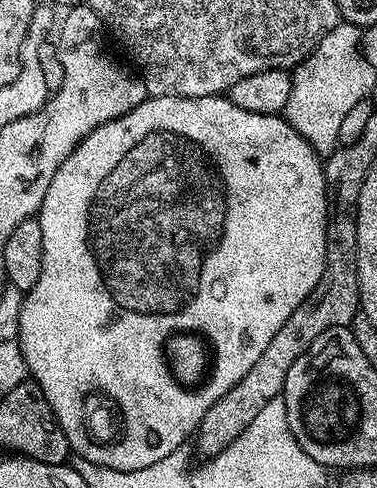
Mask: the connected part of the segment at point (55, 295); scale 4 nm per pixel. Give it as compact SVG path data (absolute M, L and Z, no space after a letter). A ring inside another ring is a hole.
M209 95L209 96L208 96L208 97L200 97L200 98L199 98L199 99L189 99L189 98L188 98L188 97L160 97L160 98L159 98L159 99L155 99L155 98L153 98L153 97L147 97L147 99L146 99L146 100L145 100L145 101L143 101L143 103L141 103L141 104L140 104L140 106L138 106L138 107L137 107L137 108L136 108L136 109L132 109L132 110L131 110L131 111L130 111L130 112L129 112L129 113L127 113L127 114L126 114L126 115L125 115L125 116L124 116L124 117L120 117L120 118L119 118L119 119L113 119L113 120L112 120L112 121L108 121L108 122L107 122L107 123L105 123L105 124L104 124L104 125L100 125L100 126L99 126L99 127L97 127L97 128L96 128L96 129L95 129L95 130L94 130L94 132L92 132L92 133L91 133L91 134L90 134L90 135L89 135L89 136L88 136L88 137L84 137L84 138L83 138L83 139L82 139L82 141L81 141L81 143L79 143L79 144L78 144L78 147L77 147L77 149L76 149L76 150L74 150L74 151L73 151L73 152L72 152L72 154L71 154L71 155L70 155L70 156L68 156L68 158L66 158L66 160L64 160L64 162L62 162L62 164L61 164L61 165L60 165L60 169L56 169L56 177L52 177L52 185L48 185L48 193L47 193L47 194L46 194L46 196L45 196L45 197L44 197L44 201L43 201L43 202L42 202L42 210L41 210L41 212L40 212L40 214L39 214L39 215L38 215L38 216L37 216L37 221L38 221L38 223L39 223L39 224L40 224L40 225L41 225L41 227L42 227L42 232L43 232L43 233L44 233L44 261L43 261L43 262L42 262L42 272L41 272L41 273L40 273L40 281L36 281L36 285L35 285L35 286L34 286L34 287L33 287L33 289L32 289L32 290L31 290L31 291L28 291L28 292L25 292L25 295L24 295L24 298L23 298L23 300L22 300L22 308L21 308L21 309L20 309L20 317L19 317L19 318L18 318L18 328L19 328L19 329L20 329L20 345L21 345L21 346L22 346L22 352L23 352L23 353L24 353L24 359L25 359L25 361L26 361L26 370L27 370L27 372L28 372L28 375L29 375L29 378L30 378L30 379L31 379L31 380L33 380L33 382L35 382L35 383L38 383L38 384L39 384L39 385L40 385L40 389L41 389L41 390L42 390L42 392L43 392L43 393L44 393L44 397L45 397L45 398L46 398L46 400L47 400L47 401L48 401L48 405L52 405L52 413L53 413L53 414L54 414L54 416L55 416L55 417L56 417L56 421L57 421L57 422L58 422L58 424L59 424L59 425L60 425L60 429L64 429L64 437L68 437L68 445L69 445L69 446L70 446L70 450L71 450L71 452L73 452L73 454L75 454L75 455L79 455L79 457L81 457L81 458L87 458L87 459L88 459L88 461L92 461L92 462L95 462L95 463L96 463L96 465L108 465L108 469L120 469L120 470L121 470L121 471L127 471L127 470L128 470L128 469L145 469L145 468L146 468L146 467L147 467L147 466L148 466L148 465L156 465L156 461L161 461L161 460L162 460L162 459L163 459L163 457L168 457L168 456L169 456L169 455L172 455L172 454L175 454L175 452L177 452L177 451L178 451L178 450L179 450L179 448L181 448L181 447L178 447L178 446L180 446L180 445L181 445L181 443L182 443L182 442L184 442L184 441L185 441L185 439L186 439L186 438L188 438L188 437L189 437L189 435L190 435L190 438L191 438L191 436L193 436L193 435L194 435L194 434L195 434L195 432L197 432L197 430L198 430L198 426L199 426L199 425L200 425L200 421L204 421L204 413L208 413L208 409L212 409L212 405L216 405L216 401L220 401L220 397L224 397L224 393L228 393L228 389L232 389L232 385L236 385L236 384L237 384L237 383L238 383L238 382L239 382L239 381L241 381L241 380L242 380L242 378L243 378L243 377L244 377L244 373L248 373L248 369L252 369L252 365L256 365L256 361L260 361L260 357L261 357L261 355L262 355L262 354L263 354L263 353L264 353L264 349L268 349L268 345L269 345L269 344L270 344L270 343L271 343L271 341L272 341L272 337L276 337L276 333L280 333L280 325L284 325L284 321L288 321L288 317L292 317L292 313L296 313L296 309L297 309L297 308L298 308L298 307L299 307L299 306L300 306L300 304L302 304L302 302L303 302L303 301L305 301L305 299L307 299L307 297L309 297L309 295L310 295L310 294L311 294L311 293L312 293L312 289L316 289L316 285L317 285L317 284L318 284L318 283L319 283L319 282L320 282L320 280L321 280L321 279L322 279L322 274L323 274L323 273L324 273L324 269L325 269L325 268L326 268L326 221L327 221L327 218L328 218L328 196L327 196L327 193L326 193L326 172L325 172L325 170L324 170L324 163L323 163L323 160L322 160L322 159L321 159L321 158L320 158L320 156L318 156L318 154L317 154L317 153L316 153L316 152L315 152L315 151L314 151L314 150L313 150L313 149L312 149L312 145L310 145L310 144L309 144L309 143L308 143L308 141L307 141L307 140L306 140L306 139L305 139L305 138L304 138L304 137L303 137L303 136L302 136L302 134L301 134L301 133L300 133L300 132L298 132L298 131L297 131L297 129L296 129L296 128L294 128L294 126L292 126L292 125L291 125L291 124L290 124L290 122L289 122L289 121L287 121L287 119L286 119L286 118L284 118L284 117L283 117L283 116L282 116L282 115L265 115L265 114L264 114L264 113L248 113L248 109L240 109L240 108L239 108L239 107L238 107L238 106L237 106L237 105L232 105L232 101L231 101L231 100L230 100L230 98L229 98L229 97L219 97L219 96L217 96L217 95ZM179 333L193 333L193 334L196 334L196 335L200 335L200 336L202 336L202 338L203 338L203 340L205 340L205 342L206 342L206 343L207 343L207 344L208 344L208 347L209 347L209 350L210 350L210 351L211 351L211 352L212 352L212 362L211 362L211 363L210 363L210 364L209 364L209 367L208 367L208 374L207 374L207 375L206 375L206 376L205 376L205 379L204 379L204 382L203 382L203 383L202 383L202 384L201 384L201 386L199 386L199 387L198 387L198 388L197 388L197 389L191 389L191 388L190 388L190 387L189 387L189 386L186 386L186 385L183 385L183 384L182 384L182 383L181 383L181 382L180 382L180 380L179 380L179 379L177 379L177 377L175 377L175 375L174 375L174 372L173 372L173 371L171 371L171 369L170 369L170 360L169 360L169 358L168 358L168 356L167 356L167 354L166 354L166 344L167 344L167 343L169 343L169 342L170 342L170 339L171 339L171 337L172 337L172 336L174 336L174 335L177 335L177 334L179 334ZM93 391L103 391L103 393L104 393L104 394L106 394L106 395L107 395L107 397L108 397L108 398L110 398L110 399L114 399L114 403L115 403L115 405L116 405L116 406L118 406L118 407L119 407L119 409L120 409L120 410L122 410L122 419L123 419L123 421L124 421L124 422L126 422L126 436L124 436L124 437L123 437L123 439L122 439L122 440L120 440L120 439L121 439L121 438L119 438L119 439L118 439L118 440L117 440L117 441L96 441L96 440L95 440L95 438L94 438L94 436L93 436L93 434L92 434L92 431L91 431L91 428L90 428L90 427L89 427L89 426L88 426L88 423L87 423L87 427L86 427L86 398L88 398L88 397L89 397L89 395L90 395L90 394L92 394L92 393L93 393Z

